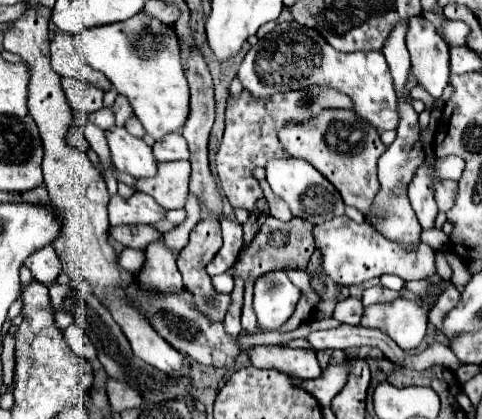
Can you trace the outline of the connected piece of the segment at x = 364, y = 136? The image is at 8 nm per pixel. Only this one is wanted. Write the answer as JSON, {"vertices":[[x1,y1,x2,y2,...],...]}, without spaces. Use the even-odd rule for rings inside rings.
{"vertices":[[326,109,308,123,284,125,278,131,278,139,286,153,312,163,340,191,346,205,352,205,362,213,368,211,380,187,376,177,376,161,386,151,372,125,356,117,350,109]]}

